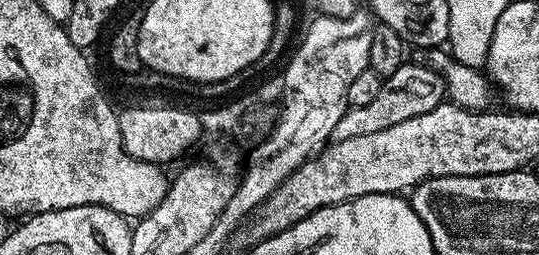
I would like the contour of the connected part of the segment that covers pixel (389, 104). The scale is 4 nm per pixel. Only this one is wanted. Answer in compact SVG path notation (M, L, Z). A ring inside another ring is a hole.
M406 64L394 72L394 76L384 79L382 92L378 92L378 100L370 104L353 106L338 120L332 138L350 140L350 136L370 136L370 132L382 132L382 128L391 128L394 124L402 124L402 120L410 120L410 116L422 116L422 112L430 112L430 108L445 101L444 80L430 68Z

